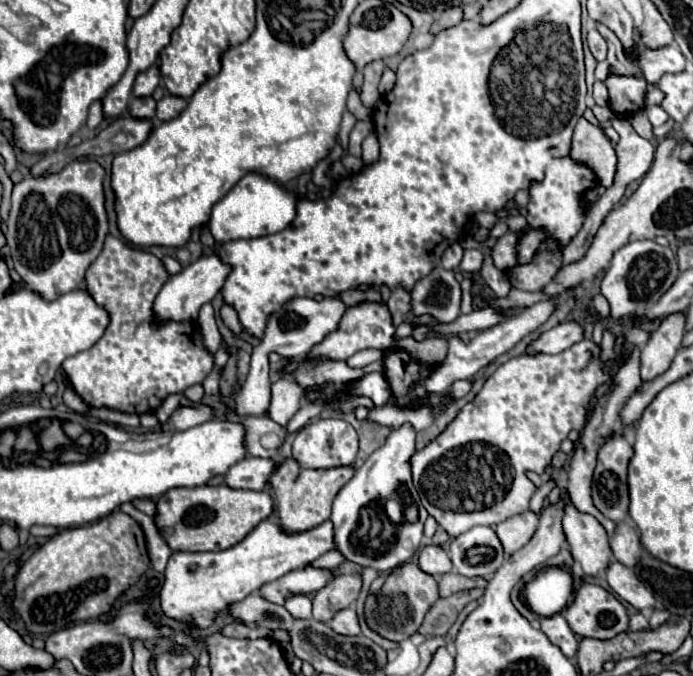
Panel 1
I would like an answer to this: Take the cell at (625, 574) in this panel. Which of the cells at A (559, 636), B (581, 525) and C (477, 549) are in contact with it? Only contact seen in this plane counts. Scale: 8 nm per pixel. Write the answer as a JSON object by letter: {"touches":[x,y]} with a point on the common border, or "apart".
{"A":"apart","B":{"touches":[607,567]},"C":"apart"}

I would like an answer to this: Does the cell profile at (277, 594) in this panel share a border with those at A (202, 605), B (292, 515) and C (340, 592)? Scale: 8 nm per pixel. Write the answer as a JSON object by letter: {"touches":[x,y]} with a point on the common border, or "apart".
{"A":{"touches":[281,576]},"B":"apart","C":{"touches":[324,586]}}

